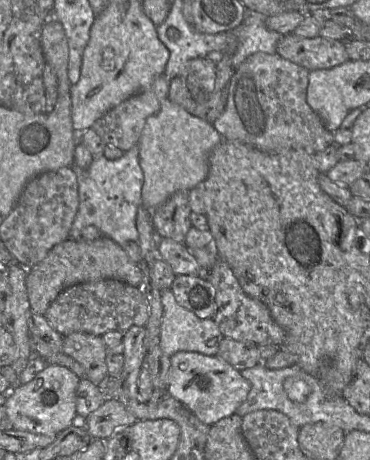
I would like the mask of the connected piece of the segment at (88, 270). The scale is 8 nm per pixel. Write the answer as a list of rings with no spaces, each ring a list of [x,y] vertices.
[[[102,236],[92,242],[77,242],[67,238],[55,245],[42,261],[29,269],[26,290],[31,311],[44,315],[60,292],[72,285],[100,279],[115,279],[134,287],[141,287],[142,276],[138,264],[111,238]]]

